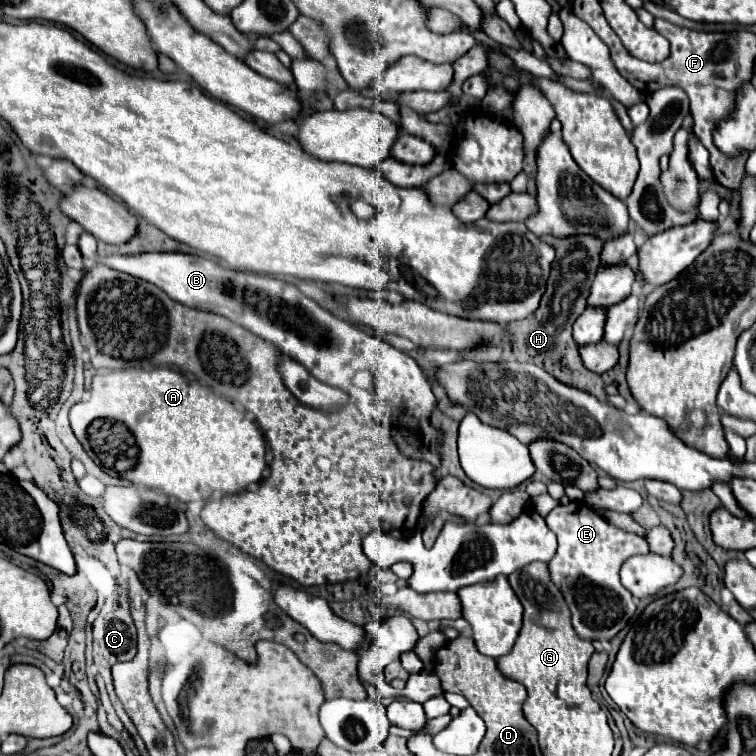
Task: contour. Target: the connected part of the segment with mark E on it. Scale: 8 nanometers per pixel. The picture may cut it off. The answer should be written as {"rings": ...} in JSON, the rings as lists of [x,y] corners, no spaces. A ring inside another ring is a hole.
{"rings":[[[586,502],[560,504],[546,520],[558,536],[558,550],[550,562],[550,574],[554,584],[564,592],[574,630],[584,640],[612,640],[636,612],[632,594],[620,584],[620,566],[634,554],[648,554],[648,542],[608,524]]]}

